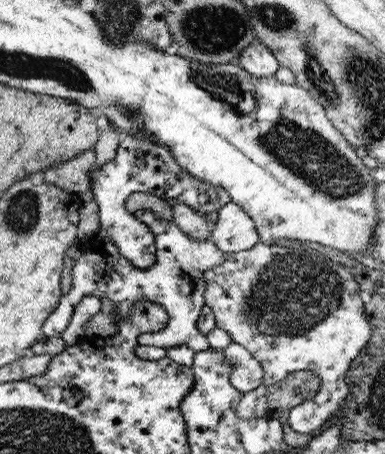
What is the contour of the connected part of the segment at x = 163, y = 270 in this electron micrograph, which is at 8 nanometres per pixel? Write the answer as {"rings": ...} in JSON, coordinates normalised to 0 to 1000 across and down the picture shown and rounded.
{"rings":[[[597,443],[556,476],[540,471],[548,522],[535,529],[499,529],[460,493],[423,482],[392,463],[356,463],[345,471],[361,496],[390,504],[403,537],[403,577],[384,590],[358,590],[306,557],[306,544],[257,507],[244,529],[208,540],[213,562],[187,590],[187,630],[171,654],[151,665],[151,678],[130,692],[114,714],[119,742],[156,742],[177,722],[200,670],[223,652],[268,654],[288,661],[306,678],[301,692],[330,698],[356,665],[395,665],[421,672],[439,692],[426,727],[379,731],[361,738],[358,753],[374,762],[436,764],[486,758],[504,775],[543,769],[543,753],[514,731],[514,709],[525,709],[525,683],[535,683],[535,601],[548,590],[582,579],[582,557],[621,555],[660,544],[675,533],[670,509],[655,482],[616,449]]]}

